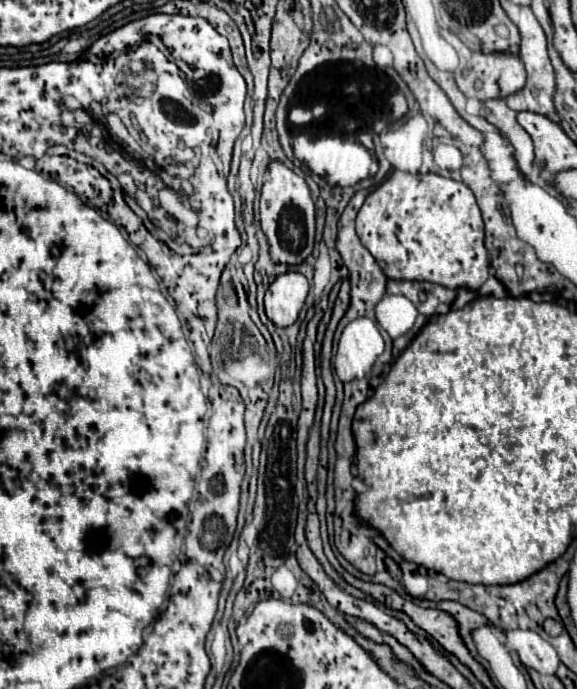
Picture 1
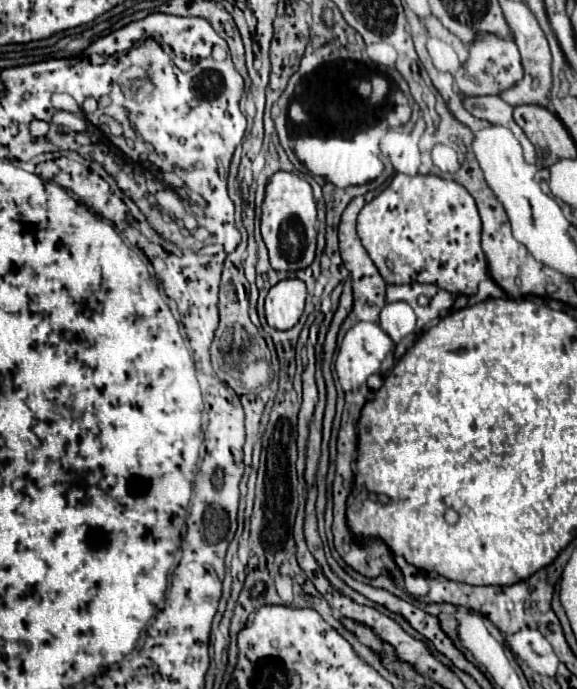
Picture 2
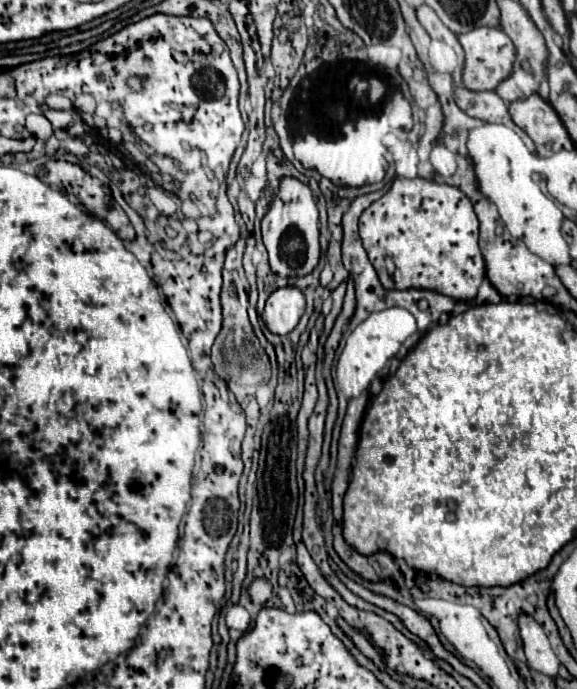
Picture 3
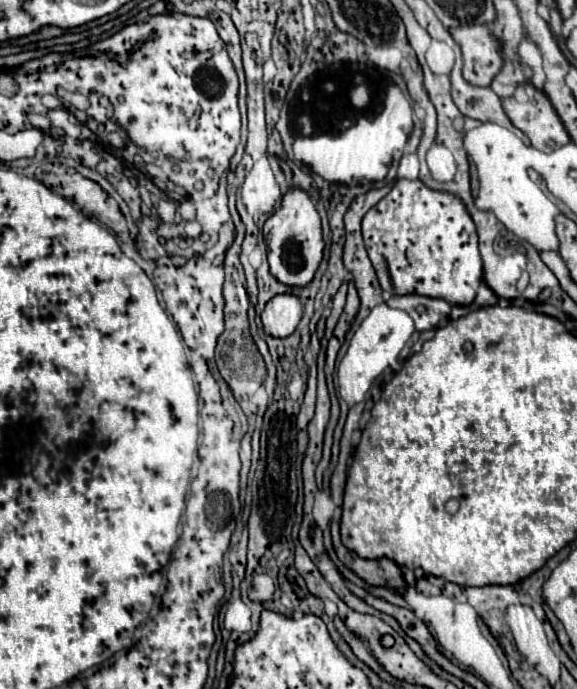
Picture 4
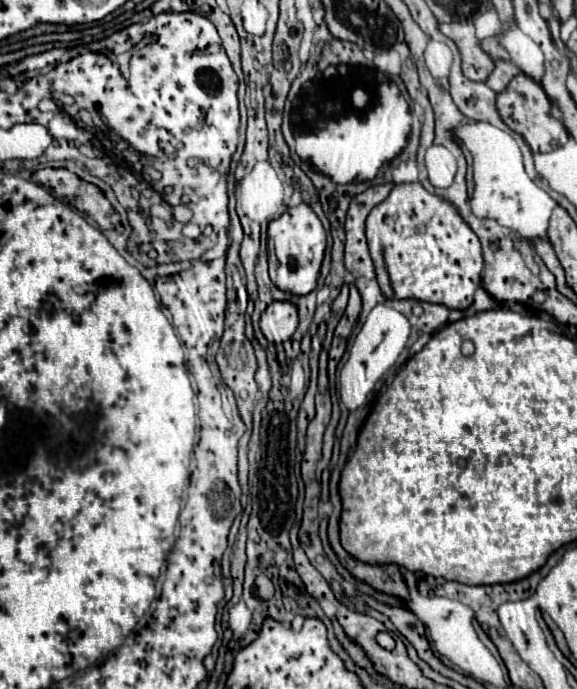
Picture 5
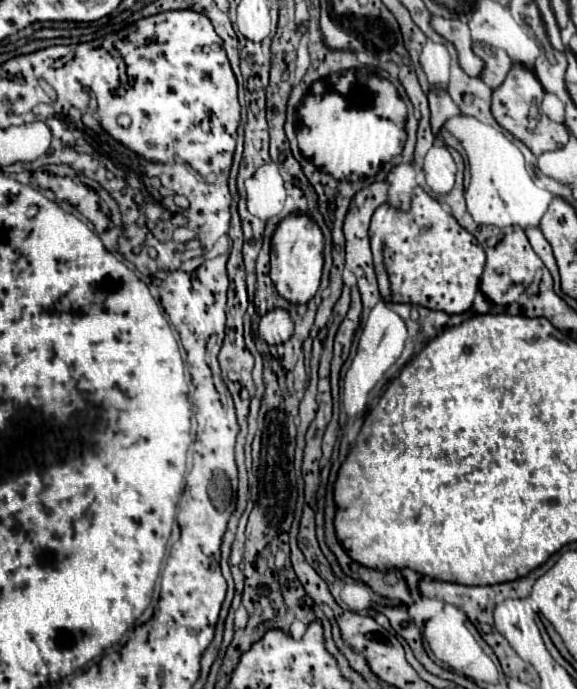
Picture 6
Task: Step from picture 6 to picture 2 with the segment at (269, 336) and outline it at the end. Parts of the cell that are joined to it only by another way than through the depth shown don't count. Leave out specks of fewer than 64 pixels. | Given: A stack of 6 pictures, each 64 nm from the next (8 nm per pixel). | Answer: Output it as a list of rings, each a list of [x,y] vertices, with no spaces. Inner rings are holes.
[[[282,280],[266,296],[266,320],[274,330],[290,330],[304,312],[306,284],[302,280]]]

